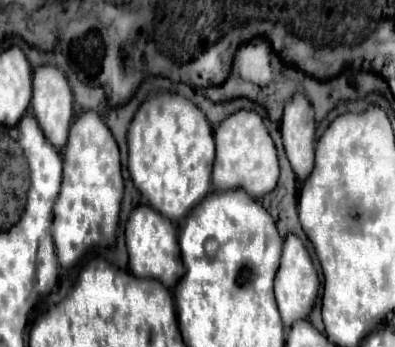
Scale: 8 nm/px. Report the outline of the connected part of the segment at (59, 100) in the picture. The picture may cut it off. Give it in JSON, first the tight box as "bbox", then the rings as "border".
{"bbox":[32,65,72,149],"border":[[[40,65],[32,73],[32,89],[32,113],[46,139],[62,149],[72,121],[72,91],[68,81],[54,65]]]}

